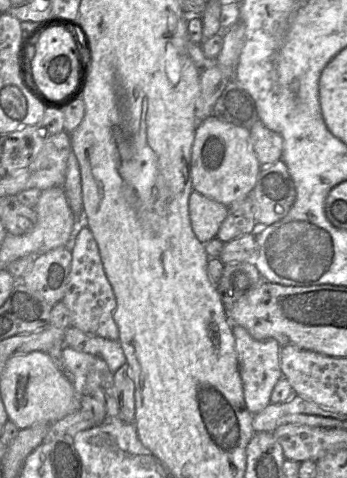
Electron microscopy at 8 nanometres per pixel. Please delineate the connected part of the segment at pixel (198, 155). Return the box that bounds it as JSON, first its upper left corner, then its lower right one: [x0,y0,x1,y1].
[191,115,262,206]

